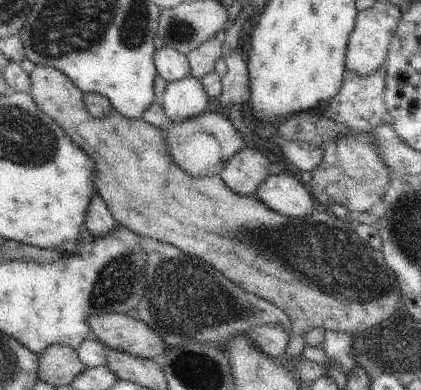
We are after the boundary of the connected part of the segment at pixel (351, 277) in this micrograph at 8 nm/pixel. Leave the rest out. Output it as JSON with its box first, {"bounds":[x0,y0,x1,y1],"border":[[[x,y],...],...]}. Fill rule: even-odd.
{"bounds":[30,65,402,369],"border":[[[36,65],[35,69],[30,74],[31,81],[31,92],[30,95],[33,100],[39,106],[39,110],[43,110],[45,114],[49,114],[53,120],[63,130],[65,134],[71,138],[71,142],[75,142],[89,158],[95,160],[95,190],[97,194],[107,203],[111,214],[115,217],[115,220],[124,226],[127,226],[129,230],[135,232],[137,235],[142,234],[143,236],[149,236],[149,238],[155,238],[158,242],[165,242],[165,244],[172,244],[177,246],[181,252],[185,254],[190,254],[191,256],[196,256],[201,260],[211,264],[215,270],[221,272],[225,278],[229,278],[231,282],[234,282],[237,286],[240,286],[243,290],[252,292],[259,296],[259,298],[264,298],[267,302],[273,302],[277,308],[281,308],[289,318],[291,318],[291,324],[293,324],[293,334],[290,337],[290,342],[285,350],[284,356],[281,358],[283,363],[286,363],[286,367],[290,369],[295,368],[295,360],[302,354],[303,348],[305,347],[305,334],[313,328],[325,328],[334,329],[335,331],[343,331],[345,334],[363,332],[375,324],[387,320],[391,314],[397,312],[397,309],[402,306],[401,300],[401,290],[399,290],[399,284],[397,284],[397,278],[393,276],[393,270],[387,266],[383,258],[383,253],[374,250],[370,246],[367,246],[365,242],[357,236],[357,233],[353,230],[349,230],[346,218],[337,217],[332,214],[328,209],[315,210],[311,216],[303,218],[289,218],[288,216],[279,214],[275,210],[267,208],[263,202],[259,202],[257,198],[252,195],[241,196],[236,192],[233,192],[223,180],[221,180],[221,175],[215,175],[214,177],[196,177],[189,176],[186,172],[183,172],[175,162],[172,162],[171,155],[167,152],[167,146],[165,146],[165,132],[161,128],[155,128],[151,126],[148,122],[145,122],[142,118],[131,119],[124,118],[117,112],[113,112],[111,115],[104,119],[95,119],[91,114],[89,114],[86,109],[84,98],[85,93],[67,76],[63,74],[57,68],[53,68],[47,65]]]}

